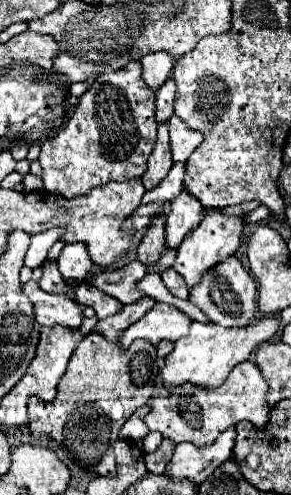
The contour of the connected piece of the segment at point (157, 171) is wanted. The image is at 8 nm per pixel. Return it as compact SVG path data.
M168 123L158 125L158 139L156 139L156 147L148 159L148 169L142 175L142 183L144 189L150 191L154 187L158 187L158 183L168 175L172 167L172 157L168 155Z

